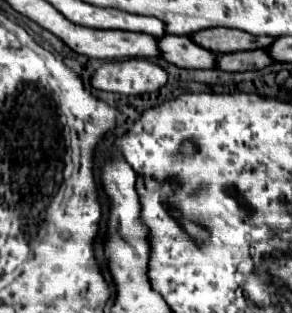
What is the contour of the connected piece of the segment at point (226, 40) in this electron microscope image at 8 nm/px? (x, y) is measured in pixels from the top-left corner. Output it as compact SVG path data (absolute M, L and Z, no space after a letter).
M203 29L191 35L191 39L215 53L233 53L241 49L233 47L249 47L249 49L267 49L273 45L273 37L251 37L249 33L241 33L239 29Z

